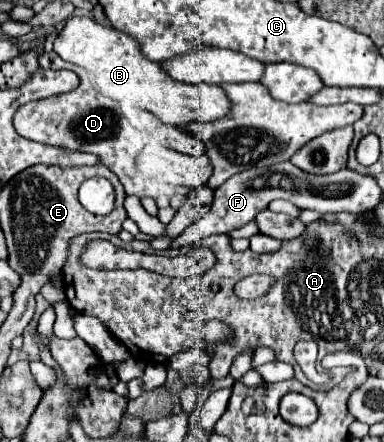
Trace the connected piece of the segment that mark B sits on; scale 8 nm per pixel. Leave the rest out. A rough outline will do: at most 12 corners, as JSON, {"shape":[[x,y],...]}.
{"shape":[[71,17],[53,49],[103,95],[165,125],[231,111],[217,85],[171,79],[133,37]]}

